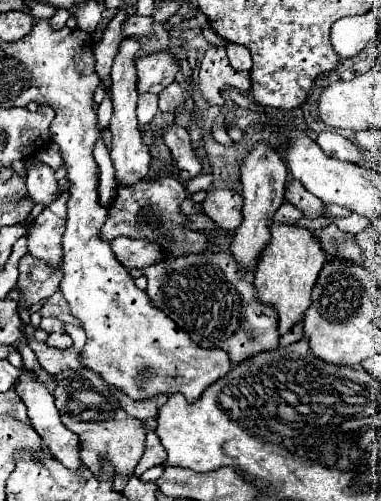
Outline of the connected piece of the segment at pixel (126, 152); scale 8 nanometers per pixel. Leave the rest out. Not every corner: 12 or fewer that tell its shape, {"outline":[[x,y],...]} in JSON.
{"outline":[[123,39],[111,69],[111,161],[119,185],[151,163],[137,127],[139,43]]}

